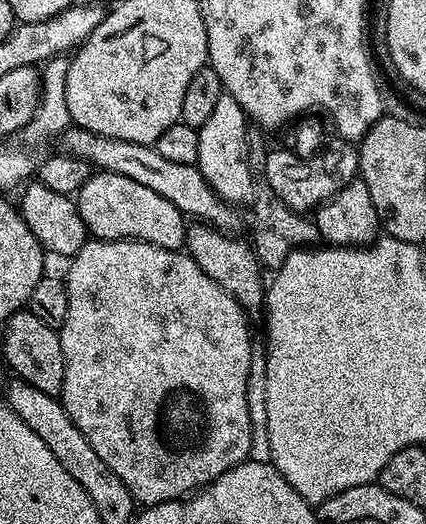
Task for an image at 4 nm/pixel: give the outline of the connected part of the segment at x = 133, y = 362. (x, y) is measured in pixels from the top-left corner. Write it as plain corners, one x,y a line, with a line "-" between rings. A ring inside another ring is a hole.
89,238
77,255
71,256
66,274
70,309
66,309
66,321
58,328
62,357
64,358
64,386
62,402
70,421
78,425
82,437
90,441
90,449
106,461
108,468
126,485
133,500
140,505
165,503
171,499
185,498
208,483
212,483
231,467
245,462
251,453
252,411
248,408
248,378
254,372
252,358
253,336
248,336
248,323
244,320
245,308
236,298
224,291
196,264
191,254
162,249
153,243
141,243
139,239

